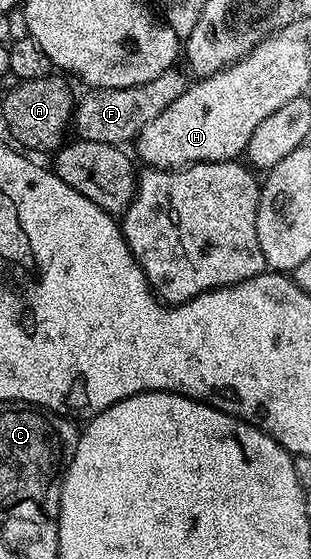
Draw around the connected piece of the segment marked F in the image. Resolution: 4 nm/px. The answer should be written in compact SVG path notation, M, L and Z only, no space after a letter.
M173 69L166 73L158 73L154 81L146 81L142 85L134 85L126 89L97 87L85 90L85 95L81 94L76 100L74 131L77 132L75 134L79 138L99 143L131 144L136 136L142 133L142 129L146 129L146 125L154 121L154 117L170 109L170 105L174 105L174 101L178 101L178 97L182 97L184 90L190 86L189 80L184 80L185 72L181 71Z

